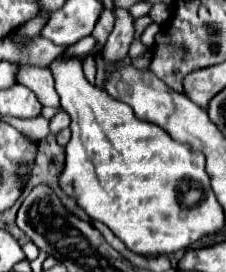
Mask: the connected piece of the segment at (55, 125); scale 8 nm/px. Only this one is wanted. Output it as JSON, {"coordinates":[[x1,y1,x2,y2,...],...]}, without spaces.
{"coordinates":[[59,112,59,114,55,114,53,118,51,118,51,132,53,134,57,134,57,132,61,132,63,128,67,128,69,126,69,122,71,122,71,118,67,116,67,112]]}

